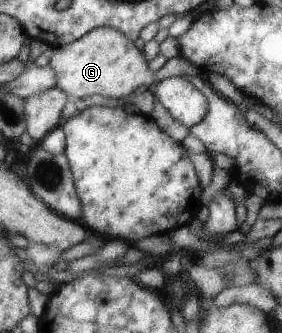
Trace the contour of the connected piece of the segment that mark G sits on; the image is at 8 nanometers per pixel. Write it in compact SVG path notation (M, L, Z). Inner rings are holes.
M97 27L74 42L51 47L49 68L55 74L55 87L68 101L101 95L120 100L131 95L139 86L155 82L158 72L145 60L133 41L109 27Z

